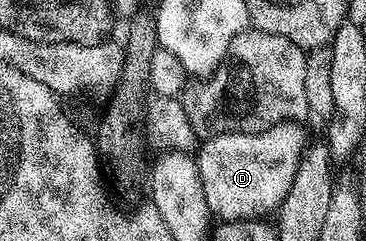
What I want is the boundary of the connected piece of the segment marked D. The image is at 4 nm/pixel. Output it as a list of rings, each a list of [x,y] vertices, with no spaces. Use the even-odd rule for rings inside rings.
[[[285,123],[261,133],[218,133],[215,137],[207,138],[199,146],[194,158],[201,173],[202,188],[213,218],[223,221],[244,221],[264,215],[267,209],[279,208],[290,191],[290,183],[294,183],[300,156],[306,148],[304,133],[300,128],[299,124]]]

